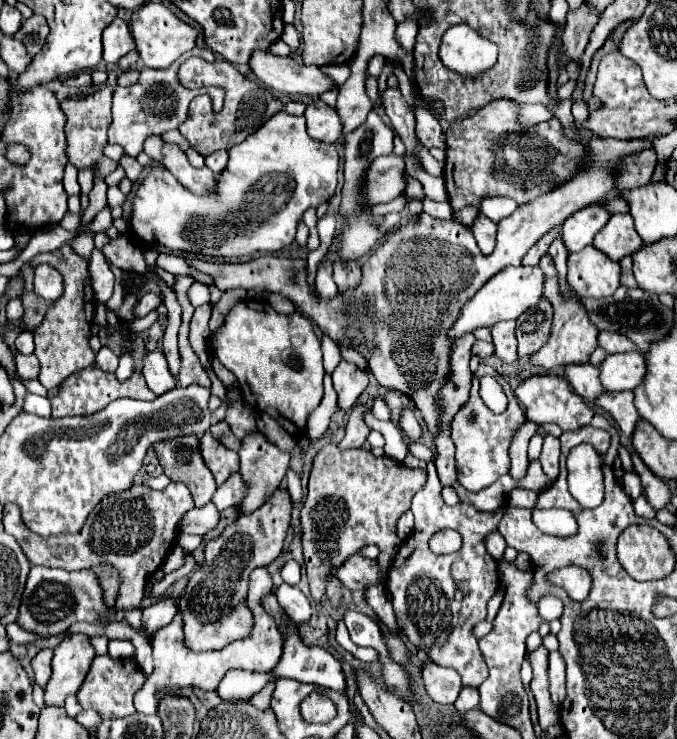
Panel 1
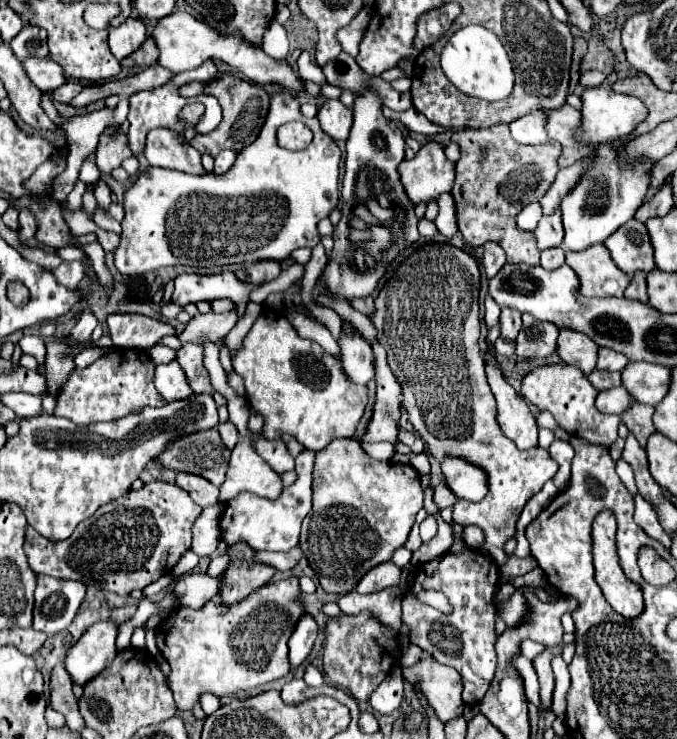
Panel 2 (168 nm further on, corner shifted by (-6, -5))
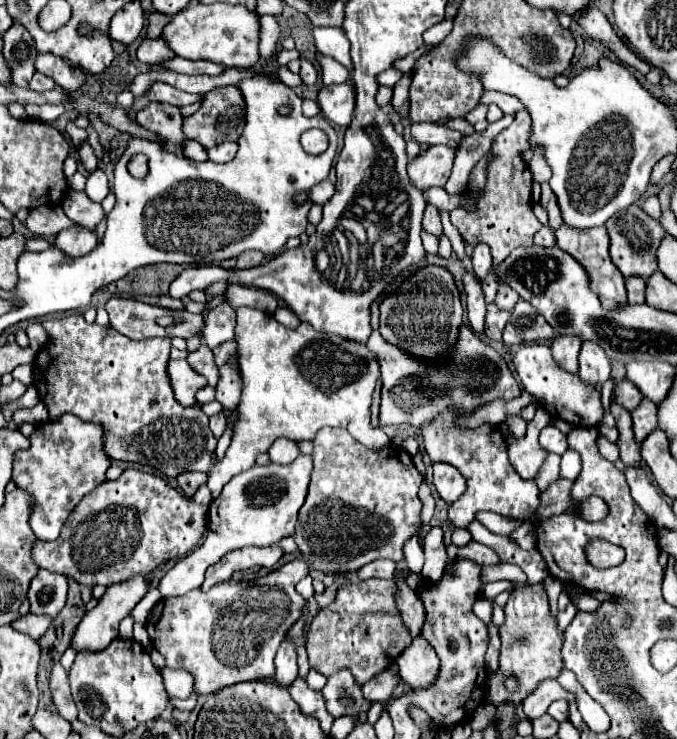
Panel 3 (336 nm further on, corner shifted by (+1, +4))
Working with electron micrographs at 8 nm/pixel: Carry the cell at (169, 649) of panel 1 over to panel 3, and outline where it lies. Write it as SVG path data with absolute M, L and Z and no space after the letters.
M292 560L256 580L228 580L206 594L192 590L186 596L162 598L154 606L146 630L154 648L166 658L166 666L198 674L198 694L210 694L236 682L268 678L274 674L274 656L280 642L306 604L294 586L308 572L310 564Z

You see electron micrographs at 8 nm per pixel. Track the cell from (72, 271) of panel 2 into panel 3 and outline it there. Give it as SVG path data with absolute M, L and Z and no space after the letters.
M68 228L68 230L62 230L58 236L56 236L56 242L54 246L58 246L58 250L62 250L68 258L80 258L80 256L86 256L94 246L98 244L96 240L96 234L88 228Z

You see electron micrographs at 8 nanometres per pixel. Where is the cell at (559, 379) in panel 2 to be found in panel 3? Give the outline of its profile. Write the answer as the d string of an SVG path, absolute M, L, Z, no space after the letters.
M548 344L520 346L520 350L516 352L512 362L520 376L522 388L528 390L530 394L534 394L550 416L562 418L562 414L564 414L566 422L570 422L572 426L580 426L580 428L594 428L602 422L604 408L602 408L600 392L592 384L586 384L578 374L570 374L570 372L558 368Z

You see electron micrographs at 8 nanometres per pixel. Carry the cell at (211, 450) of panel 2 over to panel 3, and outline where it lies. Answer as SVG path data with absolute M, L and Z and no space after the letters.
M78 312L64 318L42 320L42 326L50 340L34 360L34 386L38 388L40 400L46 404L50 418L70 412L84 422L102 424L106 428L106 454L112 456L112 460L148 464L170 478L176 478L188 470L208 472L208 468L214 464L218 440L210 432L208 416L200 408L178 404L170 392L170 382L166 380L166 360L172 346L170 338L130 340L114 332L114 328L88 324Z

